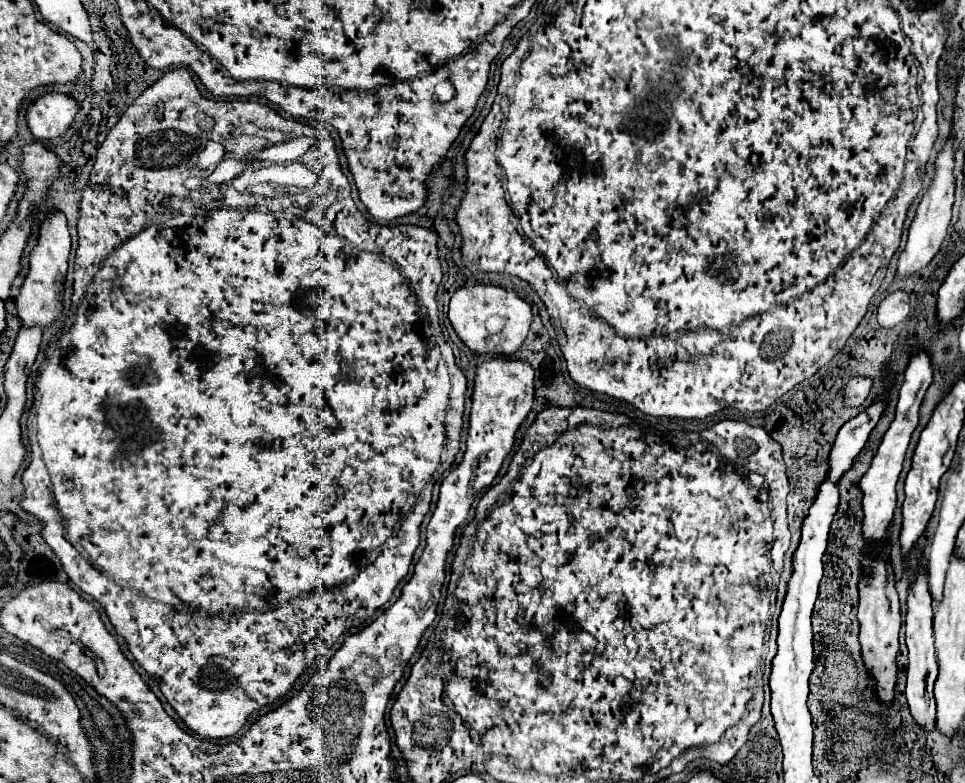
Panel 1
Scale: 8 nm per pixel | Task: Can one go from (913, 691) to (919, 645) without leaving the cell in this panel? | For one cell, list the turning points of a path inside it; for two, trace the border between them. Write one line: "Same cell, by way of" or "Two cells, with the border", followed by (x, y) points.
Same cell, by way of (922, 668)

